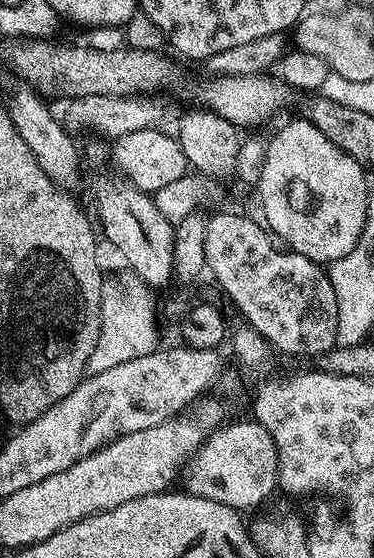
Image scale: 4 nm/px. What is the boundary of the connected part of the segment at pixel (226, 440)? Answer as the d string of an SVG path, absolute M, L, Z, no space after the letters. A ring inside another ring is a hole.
M233 422L214 430L210 437L201 444L201 448L185 467L181 478L181 486L188 494L196 494L199 498L213 500L217 504L225 504L240 512L248 512L259 506L271 493L276 493L279 485L279 449L273 444L273 436L260 422Z

